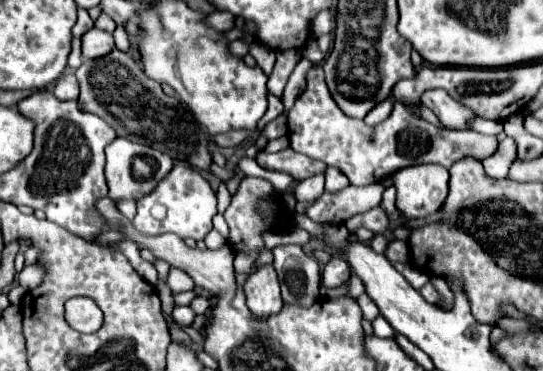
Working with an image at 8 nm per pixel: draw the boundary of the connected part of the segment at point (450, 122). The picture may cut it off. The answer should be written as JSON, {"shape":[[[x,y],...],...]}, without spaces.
{"shape":[[[445,90],[423,92],[421,104],[427,106],[439,118],[439,122],[443,122],[445,128],[463,130],[467,126],[467,120],[475,116],[471,114],[471,110],[467,110],[467,106],[463,106],[461,102],[455,102]]]}

